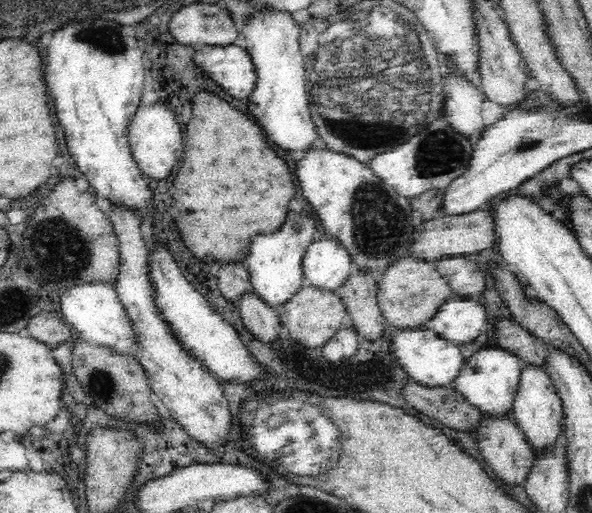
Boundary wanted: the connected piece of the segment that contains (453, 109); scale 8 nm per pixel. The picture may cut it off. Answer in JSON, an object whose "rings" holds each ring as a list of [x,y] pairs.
{"rings":[[[452,73],[443,76],[445,96],[442,115],[448,125],[460,135],[470,138],[476,131],[488,128],[482,119],[483,92],[470,81],[462,77],[454,77]]]}

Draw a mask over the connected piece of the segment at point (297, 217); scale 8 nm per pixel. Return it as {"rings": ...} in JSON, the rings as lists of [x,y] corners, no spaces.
{"rings":[[[313,207],[312,212],[296,212],[290,211],[286,216],[286,222],[284,226],[280,226],[276,232],[270,232],[270,234],[256,234],[252,238],[252,244],[250,244],[250,256],[244,258],[243,264],[248,269],[250,280],[252,281],[253,291],[260,295],[268,304],[278,307],[280,304],[284,304],[286,300],[290,300],[293,294],[296,294],[297,290],[300,290],[306,281],[303,271],[303,259],[306,250],[314,240],[314,232],[316,232],[316,222],[318,222],[317,215]]]}

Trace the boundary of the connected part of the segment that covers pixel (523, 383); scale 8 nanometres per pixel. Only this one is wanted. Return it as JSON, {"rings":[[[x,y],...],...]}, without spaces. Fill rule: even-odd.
{"rings":[[[526,364],[520,370],[520,382],[518,382],[514,402],[512,402],[511,413],[518,428],[522,430],[535,452],[540,452],[542,448],[550,446],[554,440],[562,435],[564,431],[563,402],[558,397],[558,390],[544,369],[544,365]]]}

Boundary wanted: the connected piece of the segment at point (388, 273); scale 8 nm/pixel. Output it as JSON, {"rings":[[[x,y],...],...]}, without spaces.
{"rings":[[[400,258],[388,264],[379,275],[377,299],[383,317],[391,328],[422,327],[425,321],[431,320],[442,302],[453,295],[449,284],[437,270],[435,261],[424,259]]]}

